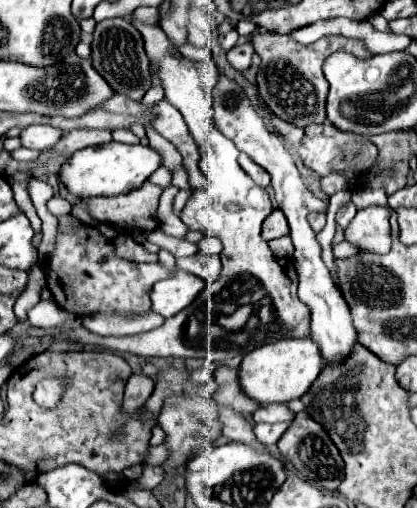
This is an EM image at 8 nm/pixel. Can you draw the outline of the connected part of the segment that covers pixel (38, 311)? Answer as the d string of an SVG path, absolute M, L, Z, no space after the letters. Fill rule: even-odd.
M137 20L135 22L139 28L139 32L143 34L145 40L145 50L147 56L159 64L159 78L163 80L163 88L165 88L165 98L181 112L181 116L185 118L185 124L193 136L193 140L199 146L201 152L201 170L209 180L209 188L207 190L195 190L193 196L187 200L183 212L181 212L181 220L189 230L197 230L205 236L215 236L223 242L223 252L221 252L221 264L223 264L223 276L207 286L191 306L187 306L185 310L181 310L179 314L167 318L159 328L153 328L149 332L139 332L139 334L131 334L131 336L97 336L93 332L89 332L87 328L83 328L81 318L59 308L59 304L55 300L49 302L39 302L35 308L29 310L29 324L31 326L39 326L39 328L61 328L59 336L53 336L53 340L59 342L67 342L67 344L91 344L91 346L99 346L109 350L121 350L121 352L131 352L137 356L179 356L179 358L203 358L203 354L207 356L207 362L213 360L223 360L223 352L229 356L245 356L251 350L263 346L263 344L271 344L275 340L283 340L283 338L309 338L311 330L309 330L309 306L305 302L299 300L297 296L297 272L293 264L283 264L269 248L267 242L261 238L261 224L263 220L271 214L273 206L271 200L267 196L267 192L257 186L239 166L237 156L239 150L235 148L235 144L225 138L213 120L213 96L211 96L211 86L205 80L215 80L217 82L217 72L213 66L205 64L205 62L191 62L191 60L181 60L173 54L173 46L169 42L169 38L165 36L165 32L159 26L145 26ZM225 202L241 202L241 210L239 212L229 212L225 208Z

